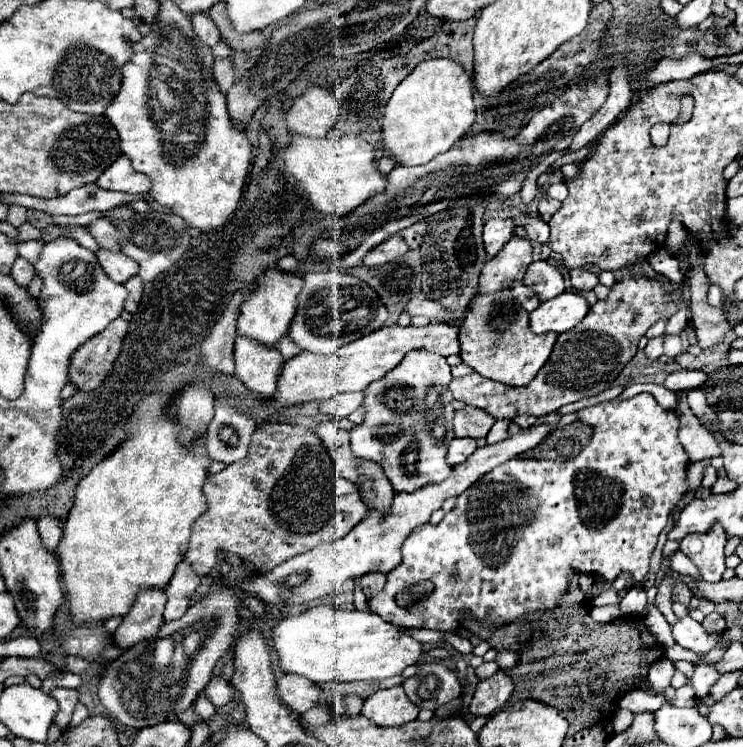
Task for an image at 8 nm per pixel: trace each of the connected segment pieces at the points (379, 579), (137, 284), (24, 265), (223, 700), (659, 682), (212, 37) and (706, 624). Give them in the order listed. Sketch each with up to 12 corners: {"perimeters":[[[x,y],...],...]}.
{"perimeters":[[[369,573],[361,579],[367,595],[377,595],[385,587],[385,575]],[[135,275],[125,283],[129,295],[125,311],[135,313],[143,293],[143,281]],[[17,257],[11,273],[17,285],[27,287],[35,273],[27,259]],[[221,675],[209,679],[203,695],[217,711],[233,701],[233,687]],[[663,657],[651,665],[647,678],[655,690],[670,686],[675,667]],[[193,15],[193,29],[205,45],[219,41],[219,29],[209,15]],[[719,613],[703,619],[707,633],[725,631],[725,619]]]}

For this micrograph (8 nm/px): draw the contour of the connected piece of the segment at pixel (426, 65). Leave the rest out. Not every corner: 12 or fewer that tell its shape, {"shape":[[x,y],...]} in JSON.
{"shape":[[449,59],[393,91],[381,149],[429,163],[475,121],[471,77]]}

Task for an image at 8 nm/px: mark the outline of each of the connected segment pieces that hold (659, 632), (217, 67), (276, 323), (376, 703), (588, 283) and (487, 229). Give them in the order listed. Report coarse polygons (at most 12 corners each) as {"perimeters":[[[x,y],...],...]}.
{"perimeters":[[[657,587],[646,589],[648,603],[641,618],[657,643],[675,645],[671,627],[655,606]],[[229,57],[215,59],[213,75],[219,89],[235,83],[235,67]],[[267,269],[241,305],[237,333],[275,347],[303,281]],[[401,685],[379,689],[361,713],[381,727],[417,719]],[[587,269],[571,271],[575,291],[591,291],[599,283]],[[489,219],[483,243],[489,257],[511,239],[511,219]]]}

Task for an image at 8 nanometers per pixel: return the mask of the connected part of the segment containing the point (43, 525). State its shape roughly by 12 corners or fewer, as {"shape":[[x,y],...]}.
{"shape":[[41,517],[37,531],[43,547],[55,553],[63,523],[55,517]]}

